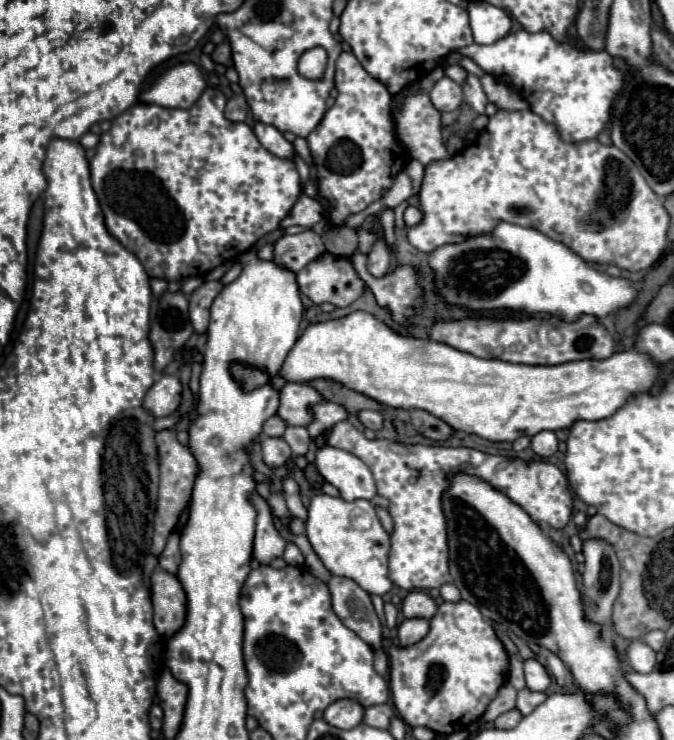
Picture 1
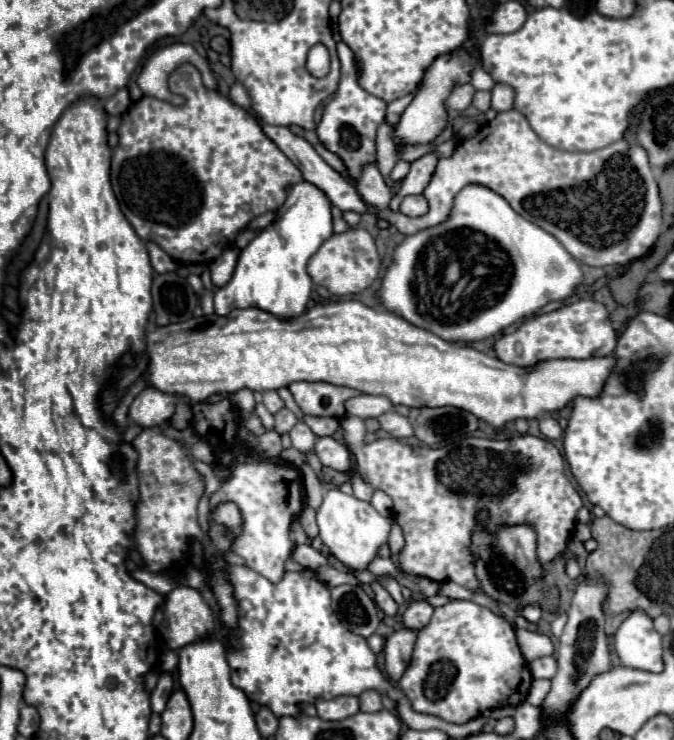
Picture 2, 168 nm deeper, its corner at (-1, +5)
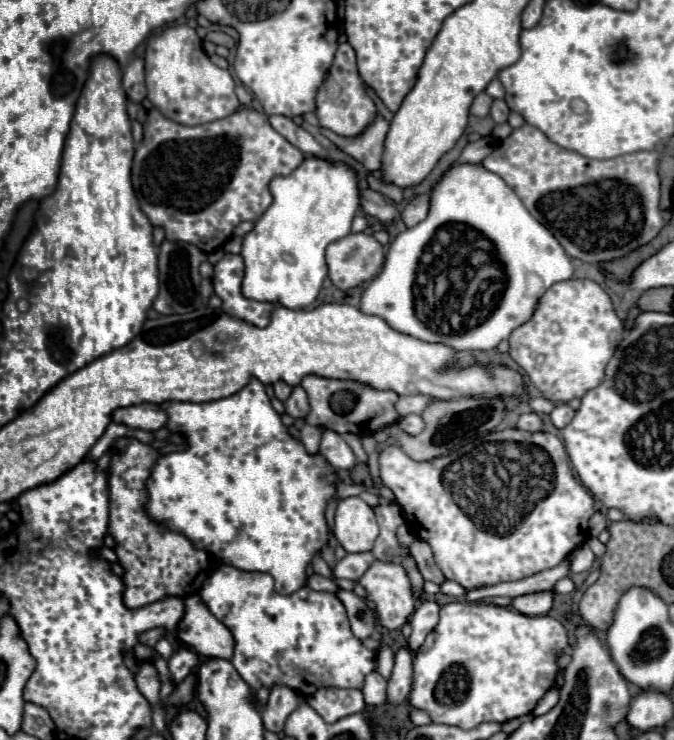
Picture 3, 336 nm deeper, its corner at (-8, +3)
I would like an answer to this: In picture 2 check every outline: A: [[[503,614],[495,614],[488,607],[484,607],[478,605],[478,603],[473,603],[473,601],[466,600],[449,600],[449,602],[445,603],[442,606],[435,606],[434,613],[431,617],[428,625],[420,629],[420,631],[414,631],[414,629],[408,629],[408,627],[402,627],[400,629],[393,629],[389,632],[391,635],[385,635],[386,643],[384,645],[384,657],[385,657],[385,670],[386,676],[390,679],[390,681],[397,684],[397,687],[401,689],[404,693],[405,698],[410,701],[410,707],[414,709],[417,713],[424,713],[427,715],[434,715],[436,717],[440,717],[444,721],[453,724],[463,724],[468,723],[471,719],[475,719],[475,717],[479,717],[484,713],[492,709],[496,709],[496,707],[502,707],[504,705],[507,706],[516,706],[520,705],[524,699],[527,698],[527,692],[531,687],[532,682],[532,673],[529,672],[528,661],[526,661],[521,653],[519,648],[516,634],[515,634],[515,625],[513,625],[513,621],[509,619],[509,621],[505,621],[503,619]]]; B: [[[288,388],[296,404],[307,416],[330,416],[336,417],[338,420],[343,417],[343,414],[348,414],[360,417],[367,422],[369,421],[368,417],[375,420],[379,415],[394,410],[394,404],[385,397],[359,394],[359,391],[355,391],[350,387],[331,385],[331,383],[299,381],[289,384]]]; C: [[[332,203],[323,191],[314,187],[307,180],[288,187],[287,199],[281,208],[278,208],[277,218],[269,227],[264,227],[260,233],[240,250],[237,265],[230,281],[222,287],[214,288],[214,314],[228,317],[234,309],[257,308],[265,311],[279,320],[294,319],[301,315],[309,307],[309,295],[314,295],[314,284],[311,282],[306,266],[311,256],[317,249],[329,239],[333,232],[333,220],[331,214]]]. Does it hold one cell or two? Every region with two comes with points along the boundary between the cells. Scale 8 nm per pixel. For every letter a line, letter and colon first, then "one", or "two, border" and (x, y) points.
A: two, border (418, 632), (410, 659), (396, 682)
B: two, border (360, 394), (349, 398), (343, 404), (346, 413)
C: one

